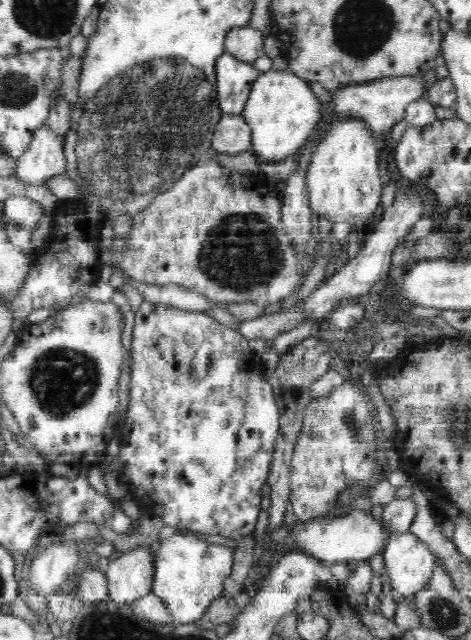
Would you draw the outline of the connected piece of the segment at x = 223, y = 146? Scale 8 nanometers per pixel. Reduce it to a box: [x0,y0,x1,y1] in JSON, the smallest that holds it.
[211,114,252,155]

